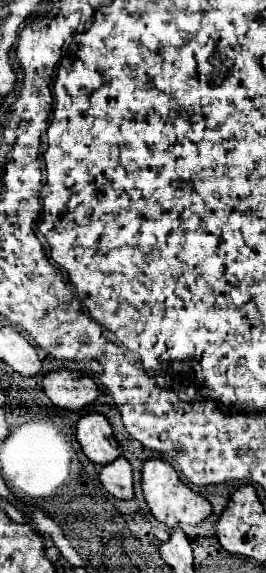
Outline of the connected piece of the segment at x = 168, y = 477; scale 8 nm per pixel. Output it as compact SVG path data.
M153 458L153 460L147 460L143 464L143 482L141 482L141 486L143 486L145 500L147 500L149 508L151 508L151 514L159 522L167 524L169 528L181 528L181 526L187 526L187 524L189 526L197 526L203 520L207 520L211 516L211 512L213 512L211 502L207 498L199 496L197 492L193 492L191 488L187 488L179 480L179 476L173 470L173 466L163 462L163 460L155 460Z

